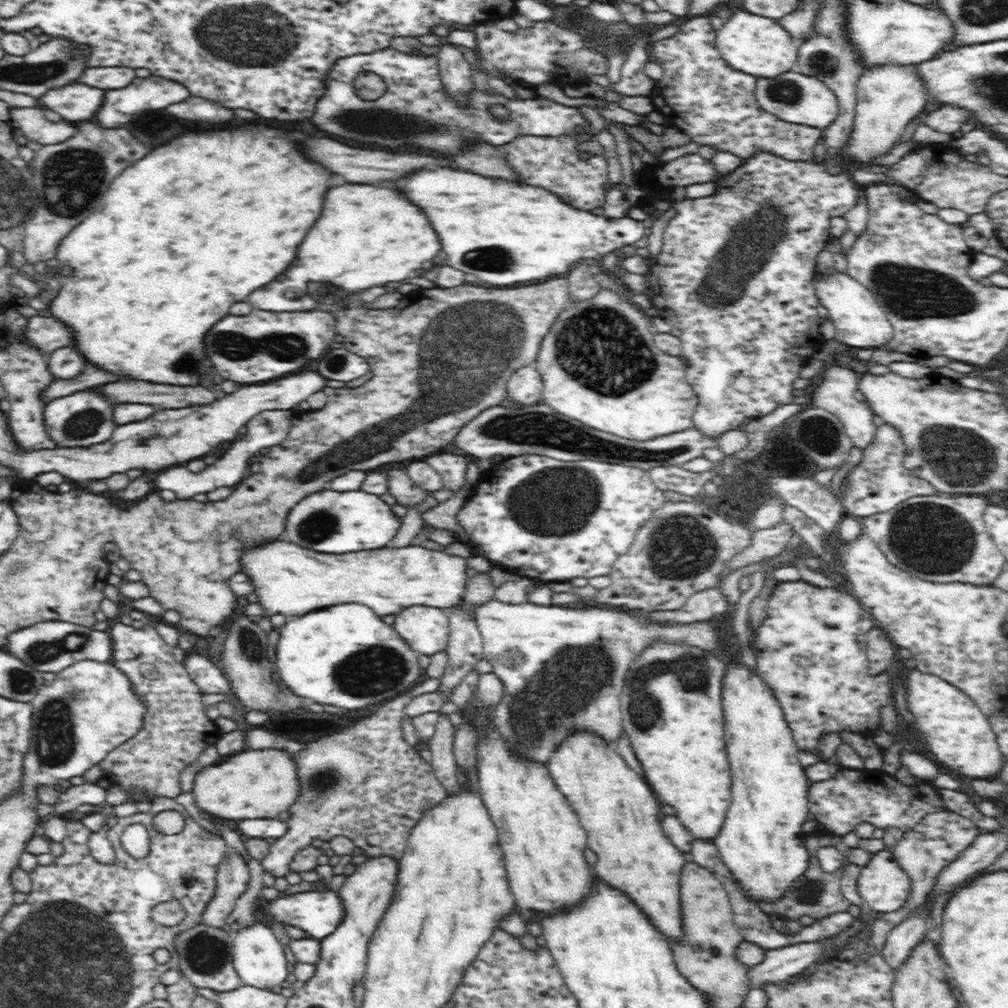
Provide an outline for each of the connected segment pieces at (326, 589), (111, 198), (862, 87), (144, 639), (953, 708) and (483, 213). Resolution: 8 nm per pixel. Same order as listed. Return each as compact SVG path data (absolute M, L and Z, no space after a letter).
M285 538L270 539L269 543L257 544L254 548L245 548L241 556L241 573L246 576L252 594L262 608L262 616L274 614L284 616L302 616L306 612L334 606L334 604L358 603L371 608L378 616L398 614L401 610L413 606L430 606L447 611L465 594L464 558L447 556L442 551L427 550L422 546L404 546L404 548L376 548L373 551L350 552L344 555L326 555L311 551L298 544L287 542Z
M244 128L244 130L230 130L230 132L218 132L212 136L182 136L180 140L172 140L164 148L152 150L152 154L144 156L142 160L134 162L130 168L126 168L106 190L106 196L98 202L98 208L82 220L74 228L74 232L58 242L55 259L59 266L70 266L72 278L68 285L62 285L57 293L47 302L47 310L50 317L62 322L69 328L71 334L71 346L79 356L83 356L88 365L110 372L116 378L126 380L142 380L152 384L165 384L170 386L198 386L208 376L208 372L214 370L214 364L206 360L206 332L222 320L222 316L228 316L228 310L234 302L246 300L246 296L270 282L274 276L282 274L290 260L296 254L296 246L304 238L306 230L312 226L316 216L320 214L322 206L322 194L330 186L330 176L320 170L318 166L312 166L300 158L300 154L292 148L286 134L272 130L272 128Z
M886 64L886 68L870 68L858 78L857 108L854 132L848 152L857 160L870 160L888 152L906 130L912 116L920 113L927 104L926 87L919 77L919 66L898 68L898 64Z
M115 623L109 630L113 655L110 663L125 673L125 677L132 684L132 691L145 704L145 716L141 720L141 727L120 747L110 751L101 760L98 768L103 770L104 776L113 778L113 784L126 794L144 794L149 800L166 797L175 798L180 794L180 774L188 766L192 766L206 748L214 746L223 734L214 722L208 718L202 703L202 691L187 673L183 662L172 654L173 647L154 630L150 624L143 629L134 629L130 625Z
M912 669L907 677L904 688L908 710L916 720L918 732L928 744L928 750L934 754L934 758L966 776L998 776L1007 758L1000 750L996 732L992 732L992 723L978 705L962 690L936 675Z
M422 168L414 176L398 180L396 188L402 188L406 200L418 204L430 216L446 262L456 270L476 274L490 286L516 286L518 282L566 274L578 258L602 256L620 246L634 248L634 242L648 234L644 222L631 217L608 222L558 202L546 190L490 180L452 168Z

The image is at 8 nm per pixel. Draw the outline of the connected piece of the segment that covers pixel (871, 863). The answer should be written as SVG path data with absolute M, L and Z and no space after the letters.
M890 850L874 853L868 862L860 867L857 891L877 913L892 913L904 907L911 888L910 877L898 865Z

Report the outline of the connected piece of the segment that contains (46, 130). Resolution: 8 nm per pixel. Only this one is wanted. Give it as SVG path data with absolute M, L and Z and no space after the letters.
M41 105L32 108L12 106L9 110L11 125L20 128L28 139L37 140L42 145L58 144L74 136L76 124L50 122L46 120L44 111Z

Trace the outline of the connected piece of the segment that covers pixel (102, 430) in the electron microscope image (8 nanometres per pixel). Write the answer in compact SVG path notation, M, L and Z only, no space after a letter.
M93 388L55 398L45 404L45 432L48 432L49 439L53 440L58 448L86 448L101 443L113 434L113 428L117 426L113 422L114 407L116 403L106 400Z

